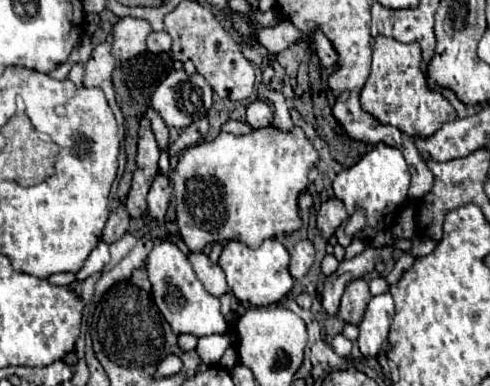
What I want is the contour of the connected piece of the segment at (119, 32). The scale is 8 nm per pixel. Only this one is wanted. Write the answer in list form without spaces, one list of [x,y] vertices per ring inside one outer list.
[[[123,17],[113,27],[113,57],[127,61],[145,51],[145,39],[151,33],[151,25],[143,19]]]

